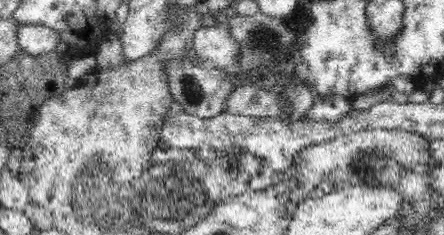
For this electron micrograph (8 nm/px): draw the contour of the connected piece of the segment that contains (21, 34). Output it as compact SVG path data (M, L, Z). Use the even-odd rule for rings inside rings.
M19 24L16 30L20 50L33 57L53 54L58 44L54 29L44 25Z

